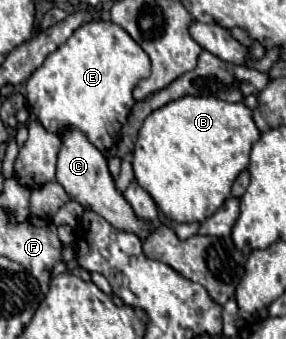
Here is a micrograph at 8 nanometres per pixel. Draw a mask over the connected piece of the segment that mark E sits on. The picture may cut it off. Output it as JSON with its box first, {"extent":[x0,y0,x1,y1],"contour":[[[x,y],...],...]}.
{"extent":[25,20,151,154],"contour":[[[93,20],[77,28],[71,34],[71,38],[65,44],[61,44],[51,56],[47,56],[47,60],[29,76],[29,80],[25,82],[27,102],[37,120],[49,132],[61,134],[67,128],[77,128],[87,136],[87,140],[97,150],[107,154],[115,146],[115,138],[121,132],[123,124],[127,122],[127,116],[135,104],[133,88],[137,80],[147,78],[149,72],[151,72],[149,56],[121,26],[105,20]]]}

